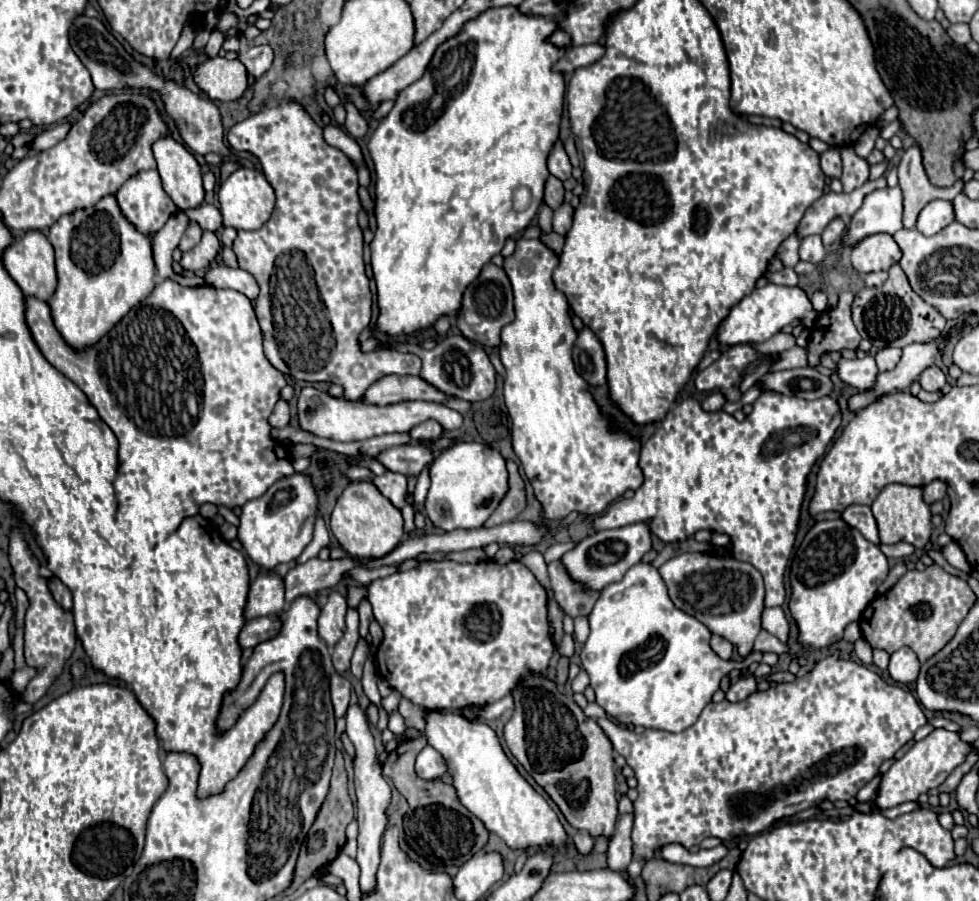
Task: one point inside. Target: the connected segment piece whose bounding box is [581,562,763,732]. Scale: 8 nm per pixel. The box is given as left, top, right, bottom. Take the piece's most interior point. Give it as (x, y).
(667, 691)

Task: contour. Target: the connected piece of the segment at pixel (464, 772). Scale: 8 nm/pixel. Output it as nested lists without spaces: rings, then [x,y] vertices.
[[[427,714],[427,742],[439,750],[447,762],[453,778],[453,788],[461,804],[473,812],[487,830],[495,832],[511,848],[541,848],[541,846],[563,846],[565,830],[559,824],[557,814],[545,802],[541,794],[517,772],[513,762],[501,748],[497,734],[479,722],[467,722],[457,714]]]

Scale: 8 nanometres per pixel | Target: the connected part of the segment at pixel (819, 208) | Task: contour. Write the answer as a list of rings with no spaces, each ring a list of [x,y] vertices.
[[[883,178],[877,182],[867,182],[851,194],[845,194],[845,192],[823,194],[819,200],[815,200],[815,204],[811,204],[811,208],[807,208],[797,228],[799,236],[805,238],[811,234],[821,234],[831,220],[853,216],[863,206],[863,198],[877,188],[883,188]]]

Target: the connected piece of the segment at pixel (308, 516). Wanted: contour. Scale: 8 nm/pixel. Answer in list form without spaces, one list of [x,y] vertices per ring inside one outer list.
[[[291,474],[277,480],[263,496],[249,500],[241,510],[239,540],[247,556],[261,568],[275,568],[281,562],[291,562],[299,558],[305,546],[313,540],[313,526],[317,518],[317,490],[311,476]]]

